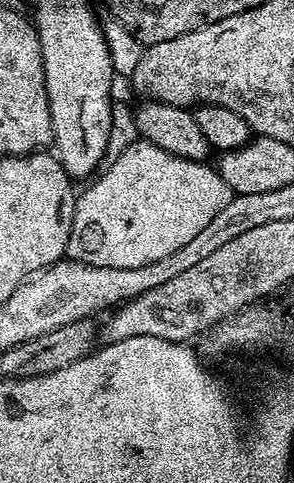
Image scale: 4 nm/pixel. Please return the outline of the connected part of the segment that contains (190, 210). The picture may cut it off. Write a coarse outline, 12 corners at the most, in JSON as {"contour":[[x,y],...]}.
{"contour":[[129,145],[78,193],[70,259],[145,266],[233,195],[214,167]]}

